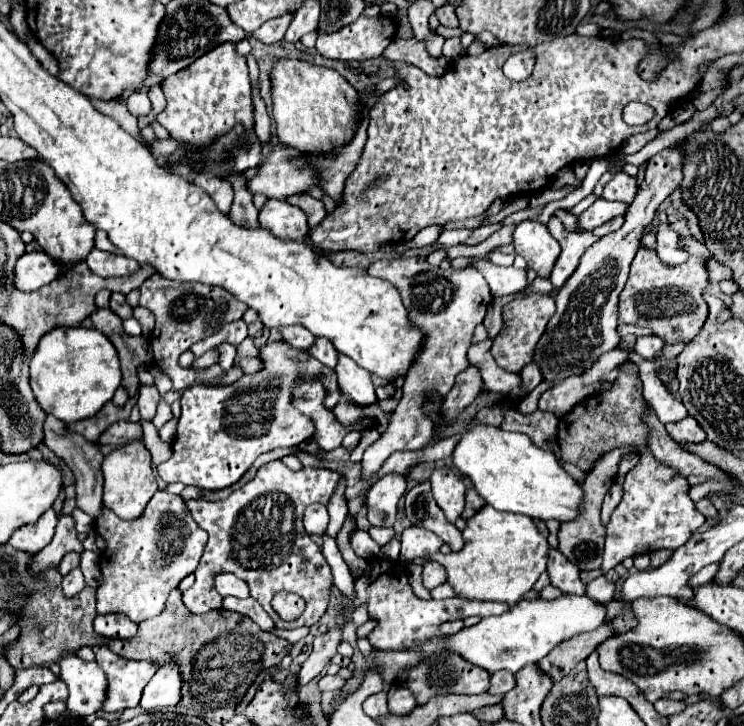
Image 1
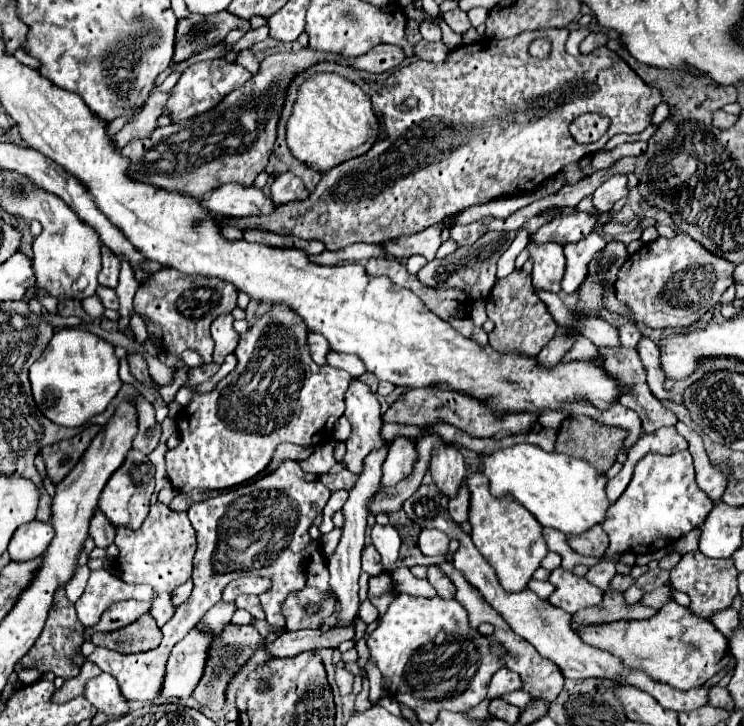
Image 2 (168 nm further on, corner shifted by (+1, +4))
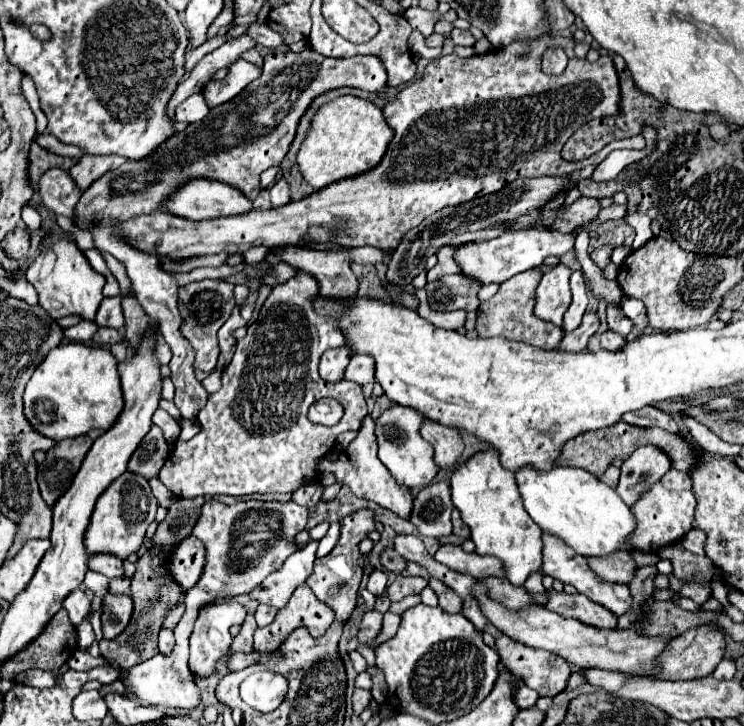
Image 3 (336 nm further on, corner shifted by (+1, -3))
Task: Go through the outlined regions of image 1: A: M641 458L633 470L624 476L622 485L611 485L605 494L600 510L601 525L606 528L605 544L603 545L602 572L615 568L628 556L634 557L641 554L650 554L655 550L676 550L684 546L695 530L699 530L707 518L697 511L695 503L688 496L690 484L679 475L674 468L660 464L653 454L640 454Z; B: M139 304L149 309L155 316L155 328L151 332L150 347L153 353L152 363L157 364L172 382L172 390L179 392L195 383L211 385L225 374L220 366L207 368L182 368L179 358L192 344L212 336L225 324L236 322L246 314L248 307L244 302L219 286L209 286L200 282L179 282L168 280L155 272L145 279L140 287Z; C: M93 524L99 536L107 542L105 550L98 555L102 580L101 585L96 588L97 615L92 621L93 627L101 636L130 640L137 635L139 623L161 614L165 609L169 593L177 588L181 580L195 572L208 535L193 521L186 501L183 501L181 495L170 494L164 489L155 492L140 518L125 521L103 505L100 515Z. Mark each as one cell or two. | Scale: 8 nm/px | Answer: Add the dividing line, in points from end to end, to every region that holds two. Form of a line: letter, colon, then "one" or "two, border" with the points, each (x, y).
A: two, border (622, 485), (621, 497), (610, 513), (610, 517), (605, 525)
B: one
C: two, border (97, 615), (111, 612), (124, 613), (137, 625)

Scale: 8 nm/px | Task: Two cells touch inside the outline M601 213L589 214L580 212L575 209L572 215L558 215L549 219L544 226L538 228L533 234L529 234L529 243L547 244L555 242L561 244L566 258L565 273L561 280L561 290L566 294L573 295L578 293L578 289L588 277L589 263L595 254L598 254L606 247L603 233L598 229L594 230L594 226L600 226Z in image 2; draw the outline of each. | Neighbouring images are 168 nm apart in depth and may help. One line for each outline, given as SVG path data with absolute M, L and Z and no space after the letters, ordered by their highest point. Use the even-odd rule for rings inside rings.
M575 209L572 215L558 215L549 219L544 226L538 228L533 234L529 234L529 243L547 244L555 242L566 244L587 239L588 234L593 232L594 226L600 226L601 213L589 214Z
M598 229L588 234L587 239L563 246L566 267L561 280L561 290L569 295L578 293L578 289L588 277L592 257L602 251L606 244L603 233Z

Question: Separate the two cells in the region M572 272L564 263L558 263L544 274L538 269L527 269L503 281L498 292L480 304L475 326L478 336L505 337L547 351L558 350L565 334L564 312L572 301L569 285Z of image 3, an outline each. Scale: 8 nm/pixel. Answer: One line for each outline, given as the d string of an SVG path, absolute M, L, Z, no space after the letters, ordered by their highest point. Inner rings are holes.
M558 263L542 275L535 292L534 314L560 328L572 301L569 285L572 272L564 263Z
M527 269L499 284L498 292L480 304L475 326L478 336L482 338L505 337L505 339L527 343L547 351L558 350L565 334L564 329L534 314L535 292L542 275L538 269Z

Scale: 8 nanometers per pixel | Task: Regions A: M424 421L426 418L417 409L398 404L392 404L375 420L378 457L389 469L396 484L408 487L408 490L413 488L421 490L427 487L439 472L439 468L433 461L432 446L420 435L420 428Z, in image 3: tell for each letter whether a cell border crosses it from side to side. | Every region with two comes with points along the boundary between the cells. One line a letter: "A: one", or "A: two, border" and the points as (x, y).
A: one

